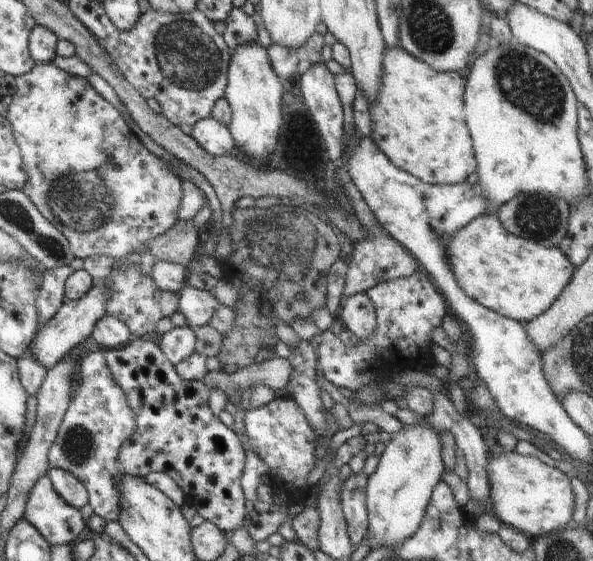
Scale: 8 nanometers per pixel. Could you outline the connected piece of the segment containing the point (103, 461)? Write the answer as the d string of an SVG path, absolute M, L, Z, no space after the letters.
M89 351L81 362L80 385L70 400L47 456L50 468L69 471L84 484L93 513L100 515L107 523L117 521L121 512L117 483L123 471L118 452L134 430L133 411L128 407L125 391L112 377L103 351Z

